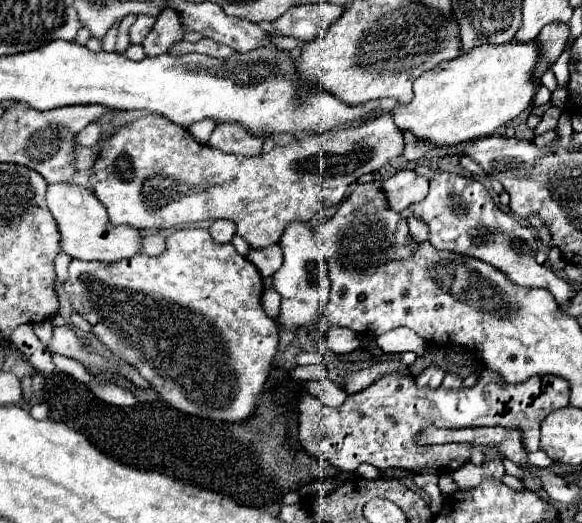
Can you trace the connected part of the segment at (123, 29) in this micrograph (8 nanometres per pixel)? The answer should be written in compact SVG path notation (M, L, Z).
M127 16L121 20L119 24L119 34L117 34L117 46L115 46L115 52L117 54L123 54L127 50L127 46L131 46L131 40L129 40L129 26L135 22L135 16Z

